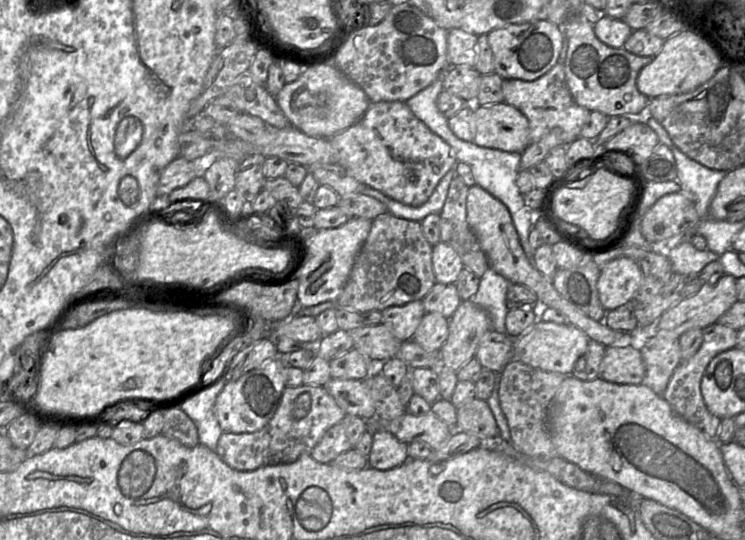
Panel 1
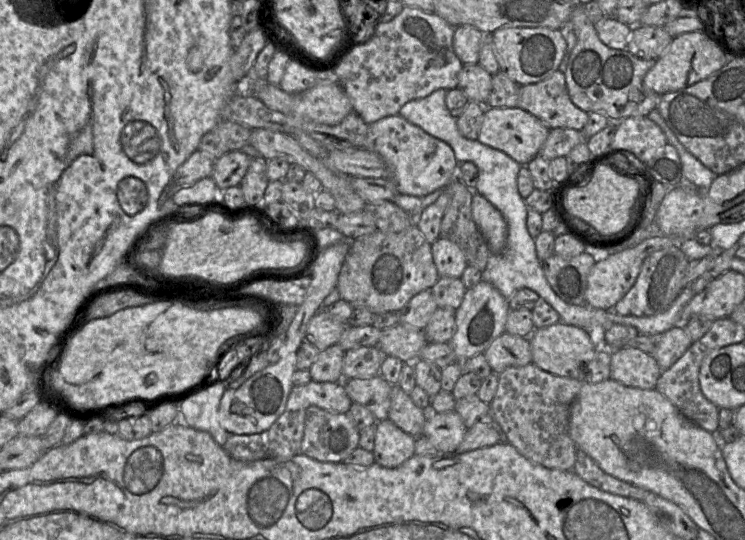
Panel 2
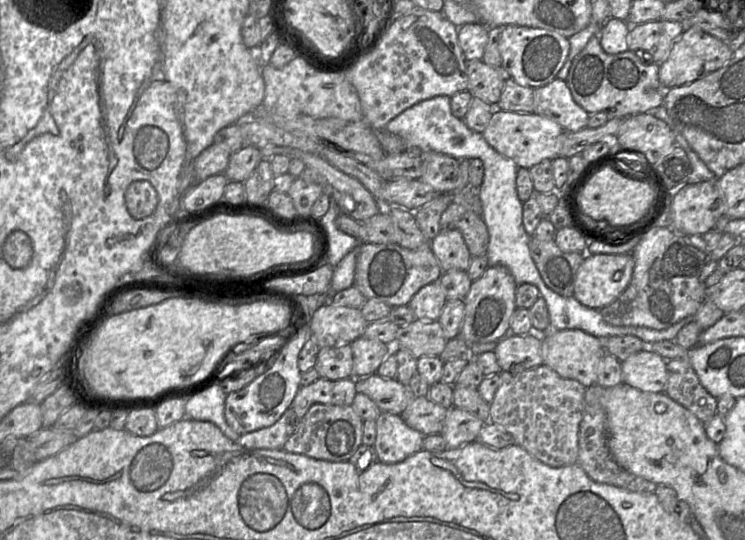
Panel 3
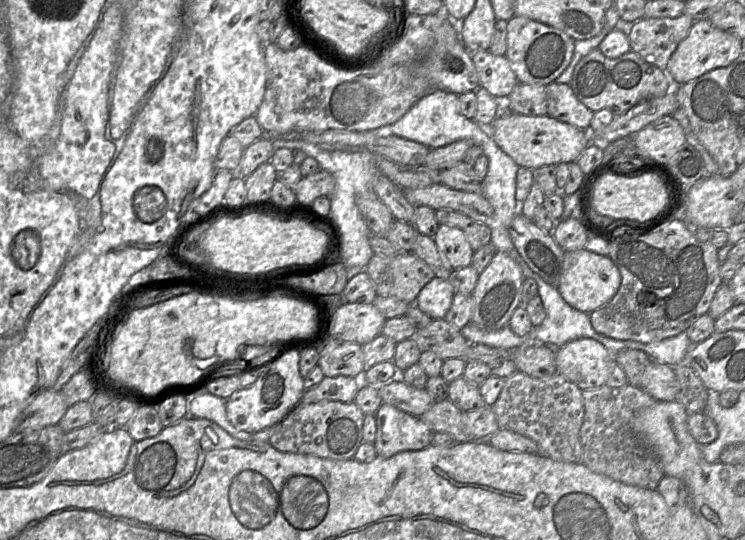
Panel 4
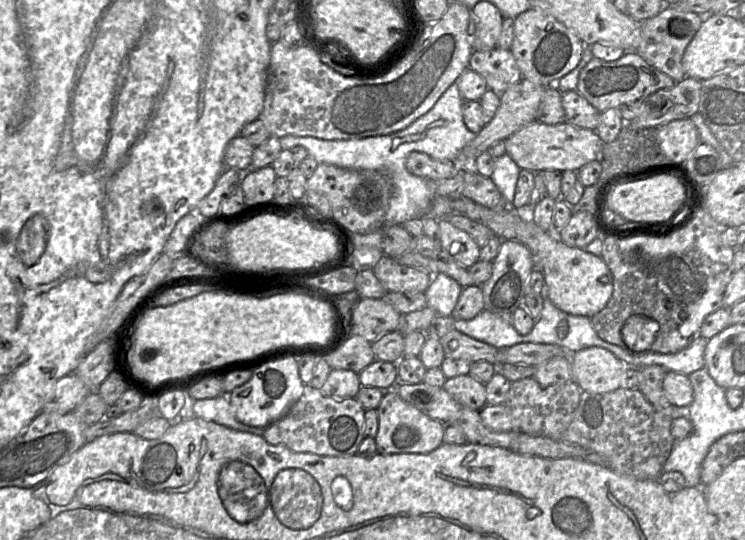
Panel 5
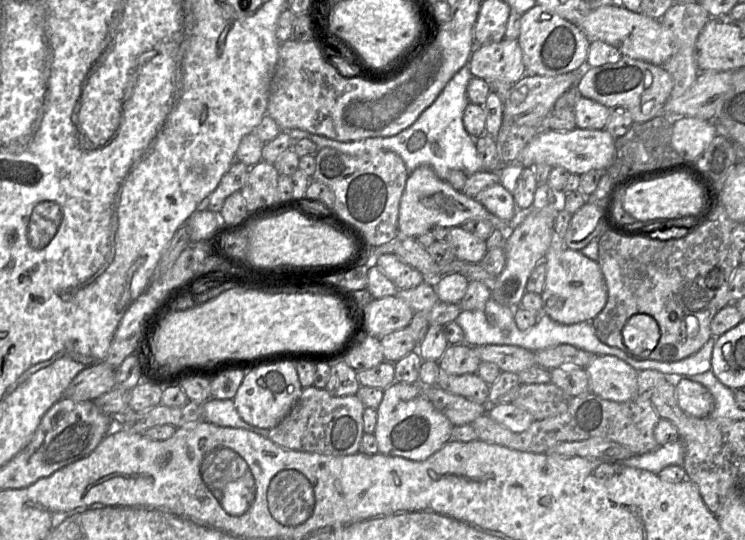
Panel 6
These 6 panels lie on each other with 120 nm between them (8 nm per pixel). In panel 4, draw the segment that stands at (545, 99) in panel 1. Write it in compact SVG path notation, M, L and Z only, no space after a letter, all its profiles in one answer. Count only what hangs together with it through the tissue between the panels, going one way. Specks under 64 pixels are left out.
M552 82L545 87L547 115L581 130L589 130L595 112L574 94L569 84Z

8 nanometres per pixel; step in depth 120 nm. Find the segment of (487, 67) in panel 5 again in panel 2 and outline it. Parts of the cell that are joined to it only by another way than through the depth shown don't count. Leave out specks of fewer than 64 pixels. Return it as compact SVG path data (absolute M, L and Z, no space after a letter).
M479 64L463 65L458 74L458 88L470 101L486 105L491 92L492 75Z

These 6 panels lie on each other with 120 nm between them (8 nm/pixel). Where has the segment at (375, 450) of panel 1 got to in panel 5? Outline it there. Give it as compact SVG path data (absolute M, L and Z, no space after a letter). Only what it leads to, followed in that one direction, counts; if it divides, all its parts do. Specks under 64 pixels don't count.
M394 389L385 391L377 415L378 432L374 439L379 454L429 453L444 443L445 424L405 402Z

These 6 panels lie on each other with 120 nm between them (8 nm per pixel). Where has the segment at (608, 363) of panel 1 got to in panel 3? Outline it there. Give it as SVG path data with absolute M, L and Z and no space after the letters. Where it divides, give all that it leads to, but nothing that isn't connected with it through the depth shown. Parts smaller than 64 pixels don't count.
M642 350L621 362L622 383L644 392L665 393L666 362L659 354Z

